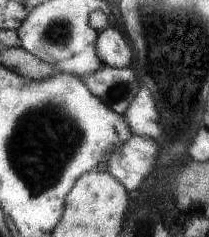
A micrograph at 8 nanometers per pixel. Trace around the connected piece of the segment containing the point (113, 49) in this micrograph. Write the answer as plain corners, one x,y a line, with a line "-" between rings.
110,26
98,38
97,50
101,62
112,68
130,68
134,62
134,52
126,36

